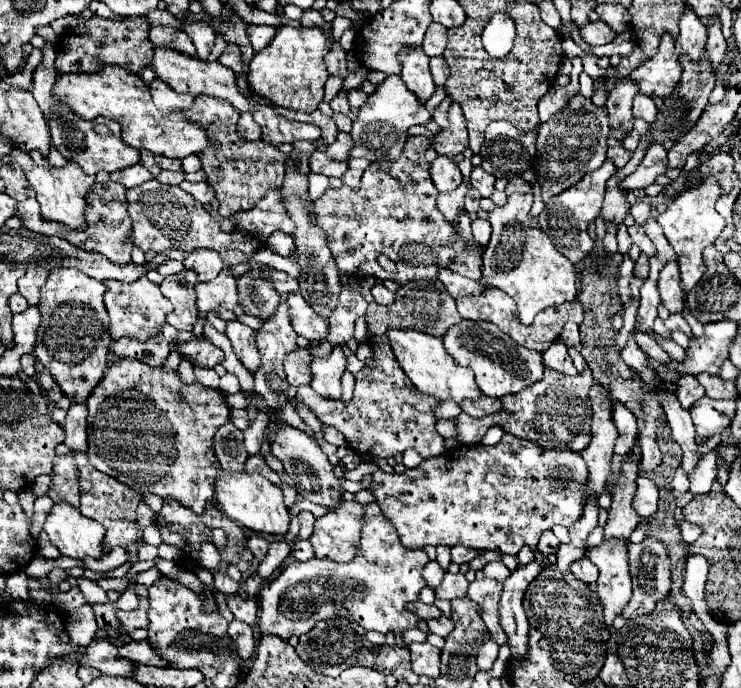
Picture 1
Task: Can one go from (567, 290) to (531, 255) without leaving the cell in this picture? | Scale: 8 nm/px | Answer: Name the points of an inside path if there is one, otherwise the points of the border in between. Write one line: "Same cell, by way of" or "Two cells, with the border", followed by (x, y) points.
Same cell, by way of (541, 282)

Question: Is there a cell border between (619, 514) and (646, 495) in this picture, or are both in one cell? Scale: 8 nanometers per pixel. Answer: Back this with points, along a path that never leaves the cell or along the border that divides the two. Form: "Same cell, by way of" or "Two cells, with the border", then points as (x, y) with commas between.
Two cells, with the border (639, 474), (632, 505), (634, 505), (635, 512), (643, 520)

